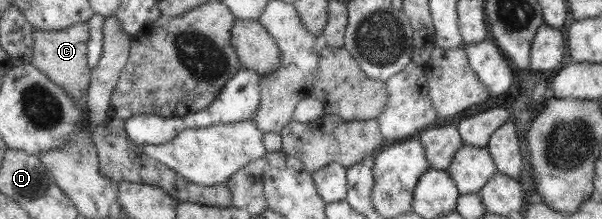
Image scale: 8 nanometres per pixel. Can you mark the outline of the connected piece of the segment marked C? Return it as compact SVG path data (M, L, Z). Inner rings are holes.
M80 22L63 30L33 31L34 55L32 65L46 74L52 83L66 90L74 100L82 98L82 94L89 88L91 69L87 59L87 43L90 39L87 22Z

